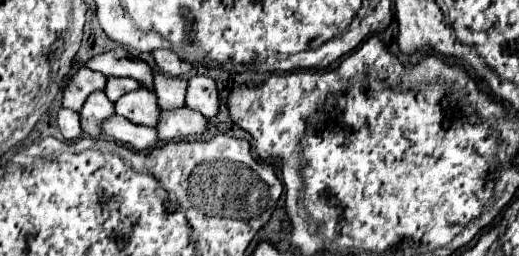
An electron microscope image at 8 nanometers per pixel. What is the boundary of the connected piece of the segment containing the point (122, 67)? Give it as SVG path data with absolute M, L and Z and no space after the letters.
M121 47L89 59L87 67L103 73L105 77L131 77L143 83L147 89L153 89L153 69L145 61L127 55L127 51Z

